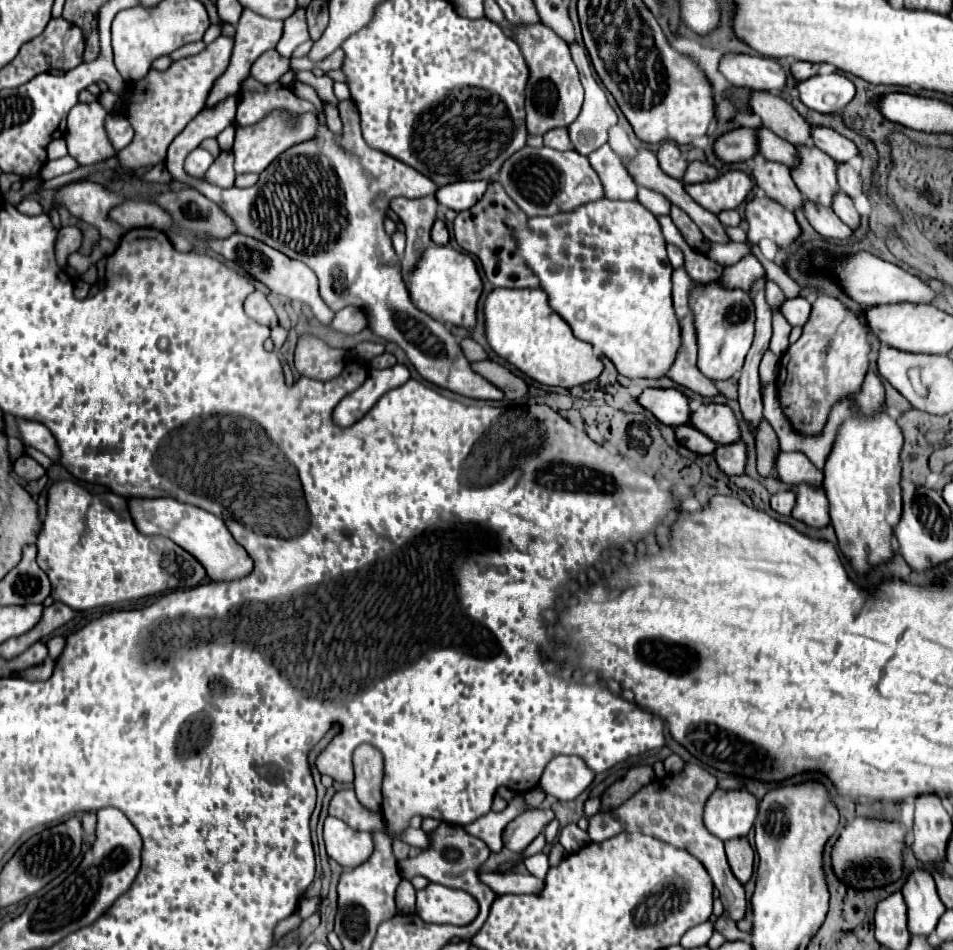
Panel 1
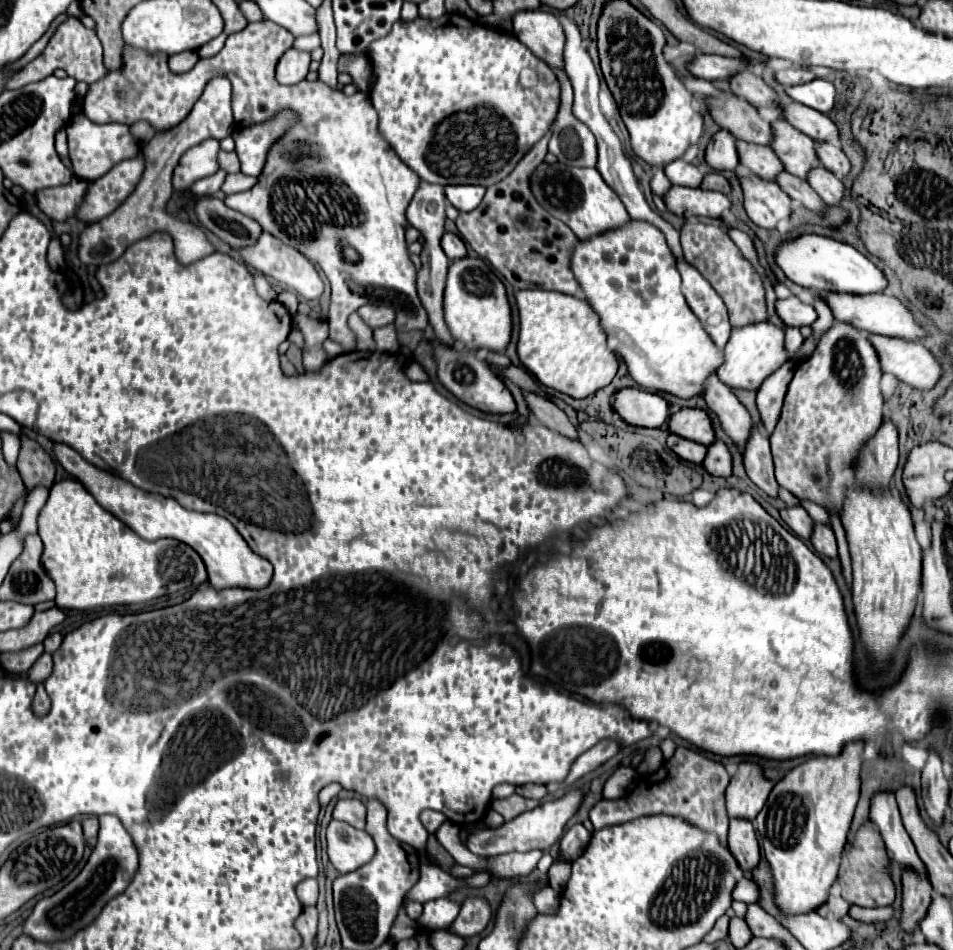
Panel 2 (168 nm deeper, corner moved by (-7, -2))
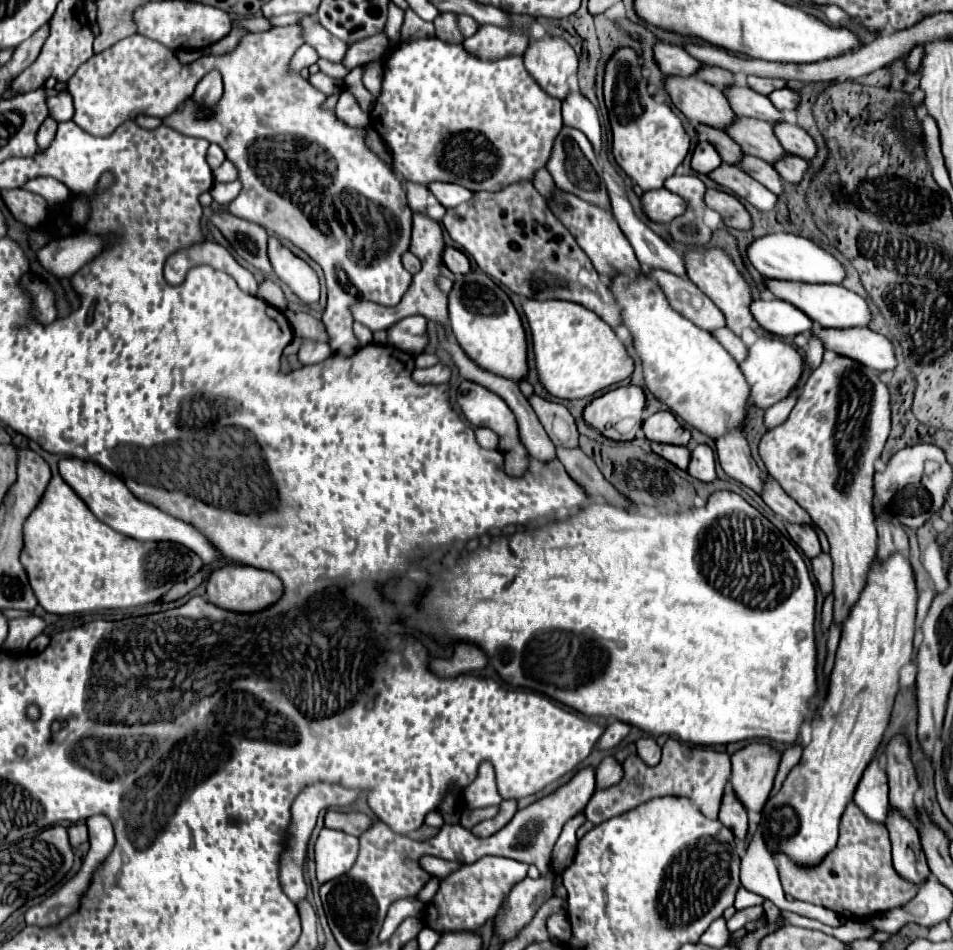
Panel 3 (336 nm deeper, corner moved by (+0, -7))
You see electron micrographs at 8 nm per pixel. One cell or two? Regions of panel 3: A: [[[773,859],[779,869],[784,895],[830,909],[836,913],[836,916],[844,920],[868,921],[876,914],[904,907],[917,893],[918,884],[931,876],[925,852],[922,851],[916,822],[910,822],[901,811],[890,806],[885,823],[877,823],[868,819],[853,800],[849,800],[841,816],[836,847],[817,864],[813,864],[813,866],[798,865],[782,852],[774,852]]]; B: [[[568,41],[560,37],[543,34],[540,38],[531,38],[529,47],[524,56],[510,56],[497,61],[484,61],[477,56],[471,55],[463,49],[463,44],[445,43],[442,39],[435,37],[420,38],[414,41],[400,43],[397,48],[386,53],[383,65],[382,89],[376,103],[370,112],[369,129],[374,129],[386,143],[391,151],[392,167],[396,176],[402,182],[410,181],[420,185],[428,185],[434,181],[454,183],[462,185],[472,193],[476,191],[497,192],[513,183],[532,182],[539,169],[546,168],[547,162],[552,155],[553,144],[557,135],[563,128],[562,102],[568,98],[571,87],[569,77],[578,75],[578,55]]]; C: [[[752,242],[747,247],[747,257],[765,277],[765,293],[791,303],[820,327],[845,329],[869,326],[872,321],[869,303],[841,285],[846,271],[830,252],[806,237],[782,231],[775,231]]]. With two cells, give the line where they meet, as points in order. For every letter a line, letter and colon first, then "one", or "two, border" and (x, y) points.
A: two, border (884, 823), (891, 846), (892, 866), (904, 878), (908, 878), (917, 884)
B: two, border (523, 57), (524, 69), (543, 90), (561, 102)
C: two, border (765, 278), (803, 282), (840, 284)

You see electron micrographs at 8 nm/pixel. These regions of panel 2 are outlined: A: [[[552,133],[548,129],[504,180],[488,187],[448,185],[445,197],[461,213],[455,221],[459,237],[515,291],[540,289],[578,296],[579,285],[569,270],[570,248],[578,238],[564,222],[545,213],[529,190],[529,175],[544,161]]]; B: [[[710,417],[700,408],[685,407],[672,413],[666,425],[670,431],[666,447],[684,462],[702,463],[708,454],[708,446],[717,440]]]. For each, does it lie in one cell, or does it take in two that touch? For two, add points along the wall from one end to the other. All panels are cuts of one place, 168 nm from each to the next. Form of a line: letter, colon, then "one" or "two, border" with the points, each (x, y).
A: two, border (487, 187), (483, 198), (477, 206), (470, 211), (461, 213)
B: two, border (670, 432), (673, 431), (682, 437), (707, 446)

